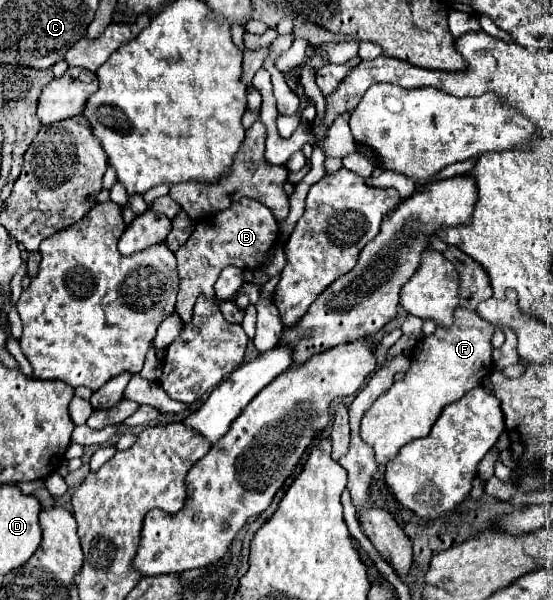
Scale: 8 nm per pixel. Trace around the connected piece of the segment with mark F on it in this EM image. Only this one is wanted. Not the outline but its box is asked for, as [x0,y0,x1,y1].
[360,309,496,465]

